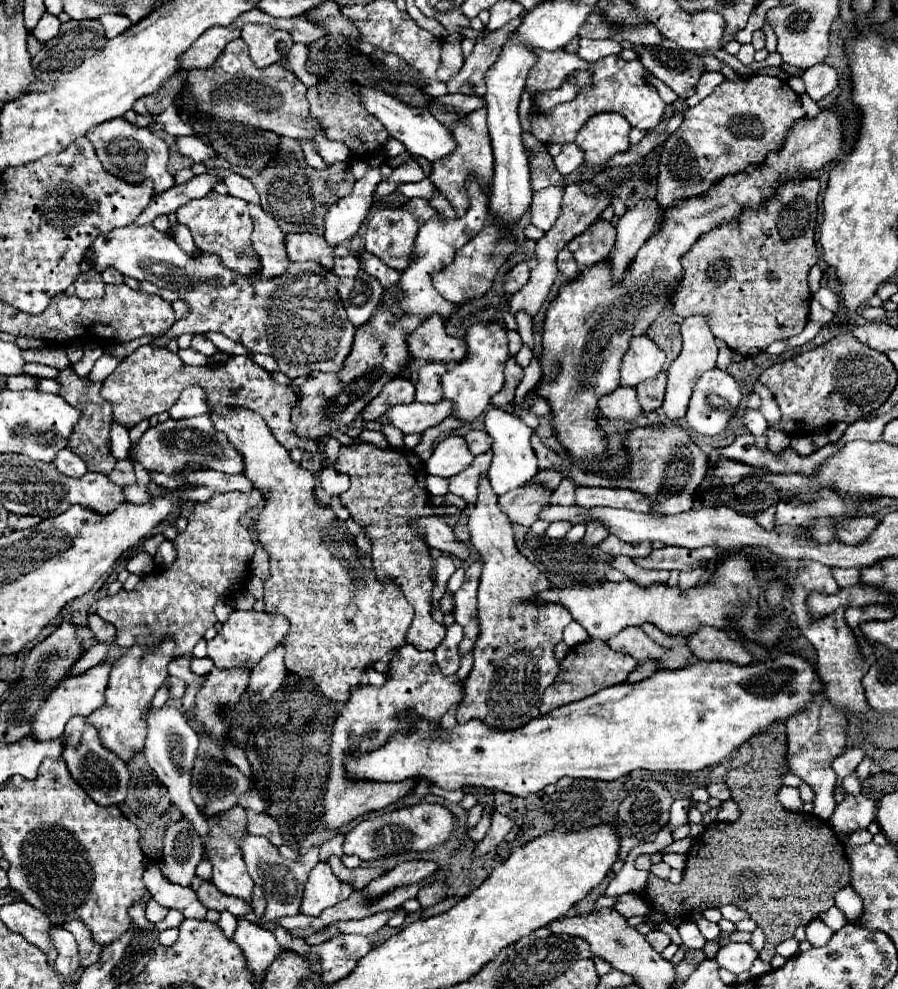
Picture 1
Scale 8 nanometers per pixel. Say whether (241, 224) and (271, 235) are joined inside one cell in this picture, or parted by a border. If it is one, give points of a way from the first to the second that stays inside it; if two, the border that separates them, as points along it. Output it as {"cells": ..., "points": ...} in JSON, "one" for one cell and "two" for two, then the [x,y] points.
{"cells":"two","points":[[247,202],[249,207],[249,214],[252,218],[253,223],[251,240],[254,251],[256,251],[256,253],[260,256],[260,269]]}

